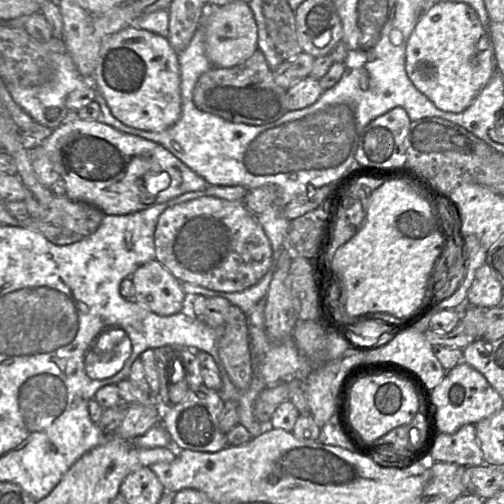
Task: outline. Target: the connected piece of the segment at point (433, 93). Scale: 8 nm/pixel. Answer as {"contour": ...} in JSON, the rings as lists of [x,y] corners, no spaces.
{"contour":[[[466,3],[428,4],[407,41],[405,71],[413,85],[438,109],[452,113],[464,111],[495,71],[494,48],[488,29]]]}

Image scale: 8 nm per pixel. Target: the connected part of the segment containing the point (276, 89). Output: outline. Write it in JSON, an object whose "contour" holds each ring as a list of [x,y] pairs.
{"contour":[[[257,50],[237,66],[212,67],[202,74],[194,87],[193,101],[199,110],[229,122],[259,126],[274,122],[288,112],[285,106],[286,92],[275,82],[263,53]]]}

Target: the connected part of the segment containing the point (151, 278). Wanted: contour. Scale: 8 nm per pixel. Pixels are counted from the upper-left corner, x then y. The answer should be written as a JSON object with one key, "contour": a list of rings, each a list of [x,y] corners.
{"contour":[[[156,259],[138,267],[131,275],[134,300],[160,316],[171,316],[188,306],[188,296],[172,273]]]}

